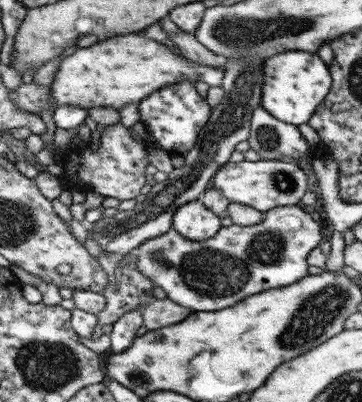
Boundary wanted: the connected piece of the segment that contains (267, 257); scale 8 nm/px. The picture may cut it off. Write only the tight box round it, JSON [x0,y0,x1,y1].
[132,205,323,311]

